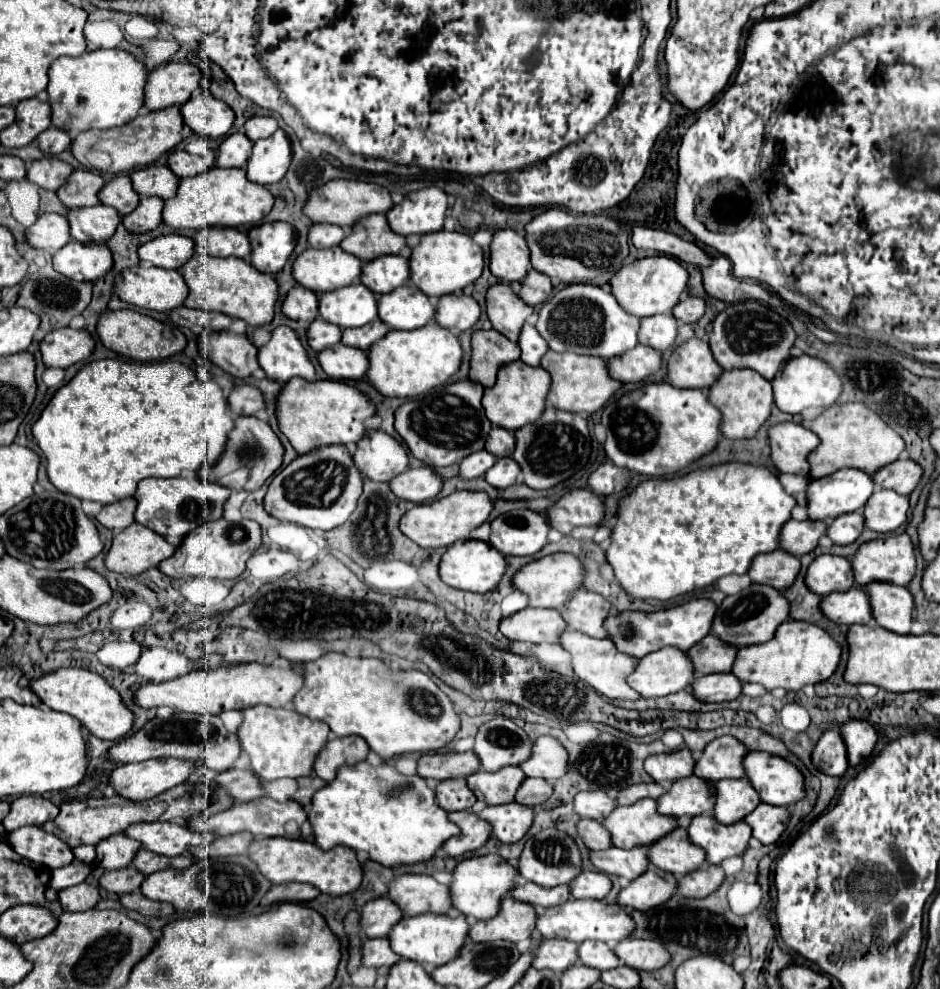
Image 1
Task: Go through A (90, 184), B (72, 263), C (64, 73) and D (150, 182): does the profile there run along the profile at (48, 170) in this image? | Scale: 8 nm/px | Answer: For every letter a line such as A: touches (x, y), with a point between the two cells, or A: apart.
A: touches (64, 181)
B: apart
C: apart
D: apart

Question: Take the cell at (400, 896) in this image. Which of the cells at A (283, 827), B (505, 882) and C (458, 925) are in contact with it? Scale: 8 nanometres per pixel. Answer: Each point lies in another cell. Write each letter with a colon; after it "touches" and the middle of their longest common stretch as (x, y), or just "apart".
A: apart
B: touches (451, 899)
C: touches (428, 912)

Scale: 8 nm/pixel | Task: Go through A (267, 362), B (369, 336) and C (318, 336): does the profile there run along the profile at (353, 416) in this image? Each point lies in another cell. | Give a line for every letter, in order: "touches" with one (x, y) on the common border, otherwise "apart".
A: touches (301, 377)
B: apart
C: apart

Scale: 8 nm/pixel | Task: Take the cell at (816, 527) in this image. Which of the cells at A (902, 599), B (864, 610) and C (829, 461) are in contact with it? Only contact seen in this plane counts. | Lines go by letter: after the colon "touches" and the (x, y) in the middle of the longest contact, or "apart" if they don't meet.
A: apart
B: apart
C: apart

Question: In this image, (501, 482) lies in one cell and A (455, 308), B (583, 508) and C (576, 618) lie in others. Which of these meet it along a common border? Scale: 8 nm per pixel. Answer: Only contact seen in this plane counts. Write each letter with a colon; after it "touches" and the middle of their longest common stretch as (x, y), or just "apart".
A: apart
B: apart
C: apart

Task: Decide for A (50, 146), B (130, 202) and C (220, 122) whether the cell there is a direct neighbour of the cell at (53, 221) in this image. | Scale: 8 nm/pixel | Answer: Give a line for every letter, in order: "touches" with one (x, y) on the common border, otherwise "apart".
A: apart
B: apart
C: apart

